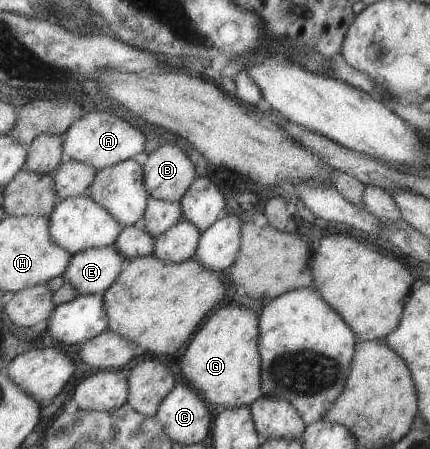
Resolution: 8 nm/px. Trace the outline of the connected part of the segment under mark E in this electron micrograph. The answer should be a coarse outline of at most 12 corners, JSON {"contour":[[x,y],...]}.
{"contour":[[113,245],[72,256],[61,277],[79,295],[103,295],[126,261]]}

